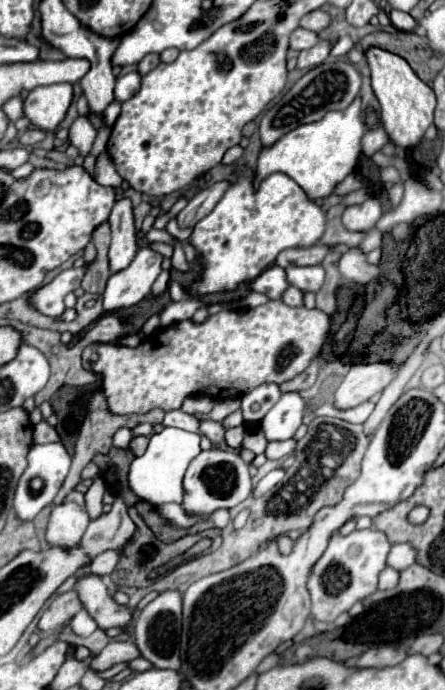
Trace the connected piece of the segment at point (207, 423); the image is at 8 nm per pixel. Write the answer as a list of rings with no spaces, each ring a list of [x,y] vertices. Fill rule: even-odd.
[[[200,420],[200,434],[206,436],[212,444],[216,444],[218,448],[224,448],[224,450],[232,450],[226,446],[224,442],[224,426],[222,422],[216,422],[216,420]]]

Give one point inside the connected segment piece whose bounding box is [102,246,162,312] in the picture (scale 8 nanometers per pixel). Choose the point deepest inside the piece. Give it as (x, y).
(126, 288)

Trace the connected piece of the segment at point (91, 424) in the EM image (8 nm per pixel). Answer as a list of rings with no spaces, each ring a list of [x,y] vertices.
[[[94,392],[94,394],[86,396],[86,406],[88,406],[88,414],[86,414],[86,420],[84,420],[84,424],[82,424],[80,436],[78,436],[78,442],[76,442],[76,448],[74,448],[70,474],[66,476],[66,480],[64,480],[64,484],[62,484],[60,492],[58,492],[58,496],[54,498],[52,506],[60,504],[60,502],[62,502],[62,500],[64,500],[64,498],[74,490],[74,486],[78,486],[78,484],[80,484],[80,472],[82,472],[82,468],[84,468],[84,466],[86,466],[86,464],[88,464],[88,462],[90,462],[98,452],[106,452],[106,450],[110,450],[110,446],[112,446],[112,436],[114,436],[114,432],[116,432],[118,428],[122,428],[122,426],[134,428],[134,426],[138,426],[138,424],[142,424],[142,422],[160,424],[160,422],[162,422],[162,418],[164,418],[164,410],[162,410],[162,408],[154,408],[154,410],[150,410],[150,412],[146,412],[146,414],[126,414],[126,416],[112,414],[112,412],[108,410],[106,396],[104,396],[102,392]]]

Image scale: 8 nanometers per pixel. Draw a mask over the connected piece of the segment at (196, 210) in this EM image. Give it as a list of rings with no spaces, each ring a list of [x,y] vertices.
[[[218,182],[212,188],[206,188],[198,192],[194,198],[190,198],[186,208],[176,217],[178,226],[181,228],[194,226],[202,216],[206,216],[206,212],[210,212],[210,208],[214,208],[214,204],[218,204],[222,192],[226,192],[226,182]]]

